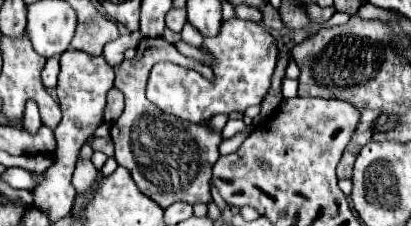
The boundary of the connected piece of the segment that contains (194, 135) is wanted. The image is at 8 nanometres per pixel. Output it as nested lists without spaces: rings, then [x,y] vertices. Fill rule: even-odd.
[[[143,38],[137,46],[137,56],[133,60],[123,60],[123,64],[115,68],[115,88],[119,88],[125,96],[125,110],[121,118],[111,126],[115,160],[119,166],[125,166],[129,170],[139,190],[155,200],[161,208],[167,208],[173,202],[187,202],[191,206],[197,202],[209,204],[213,200],[209,190],[211,168],[219,158],[219,144],[223,142],[223,136],[221,132],[209,128],[207,122],[191,124],[179,120],[177,116],[165,114],[145,98],[149,70],[153,68],[153,64],[165,60],[197,70],[207,80],[213,80],[215,76],[209,66],[203,66],[197,60],[183,56],[165,38]]]

